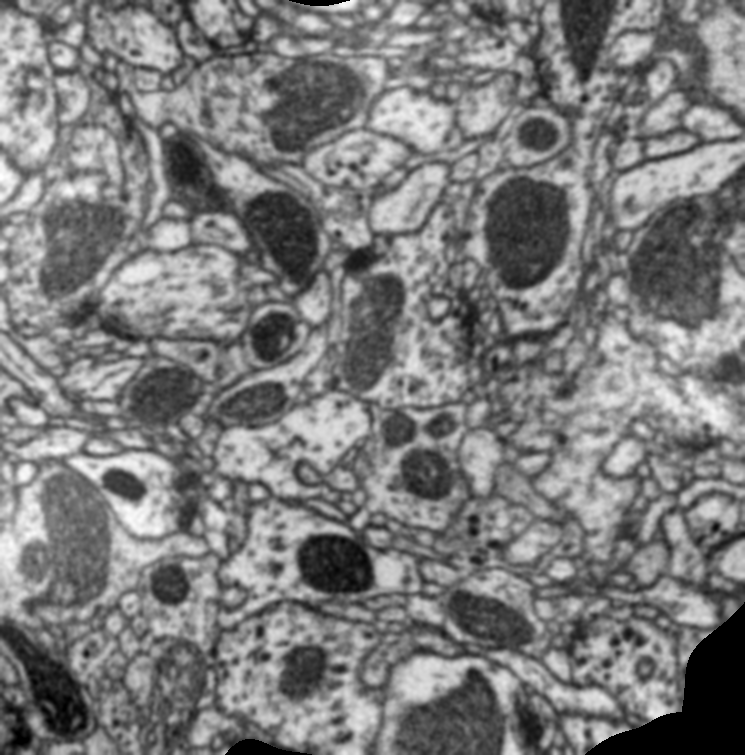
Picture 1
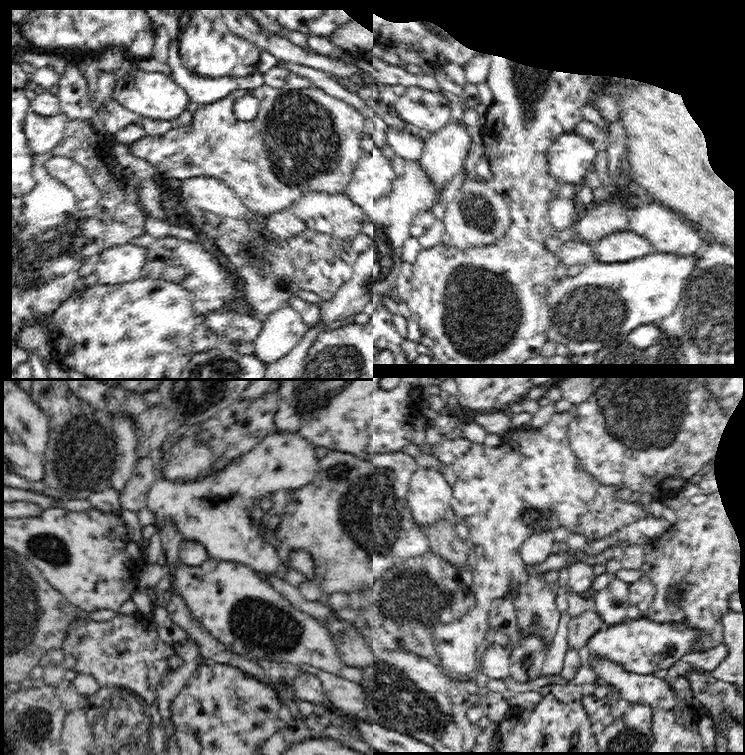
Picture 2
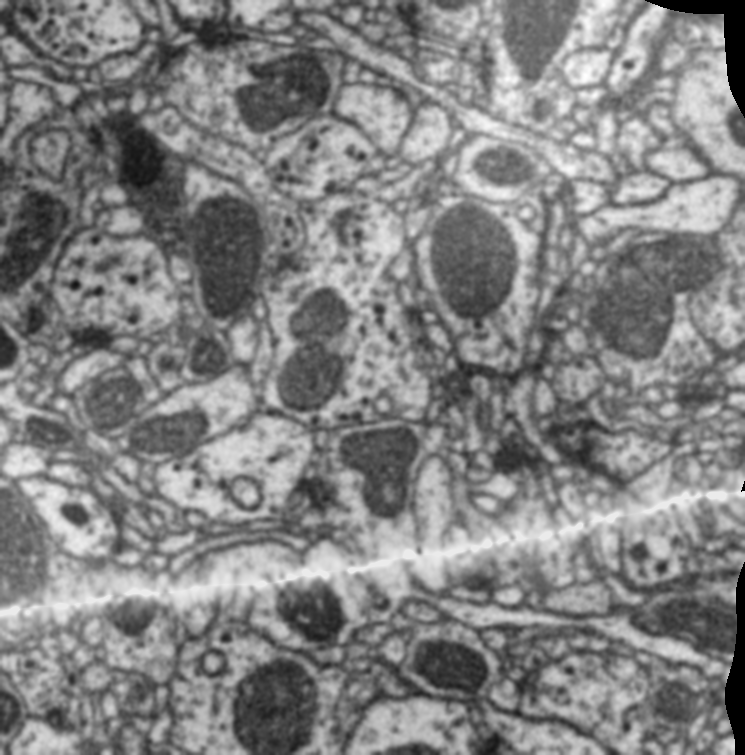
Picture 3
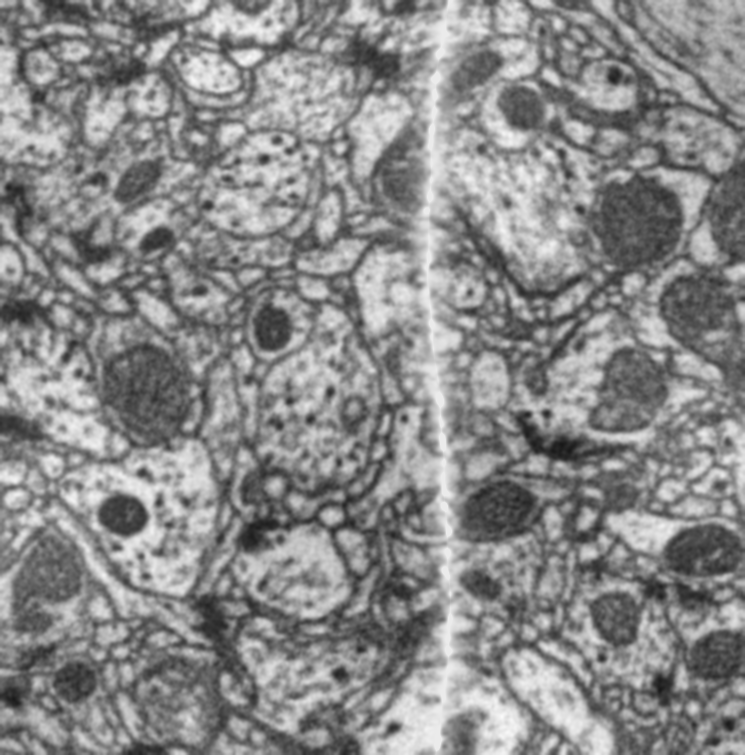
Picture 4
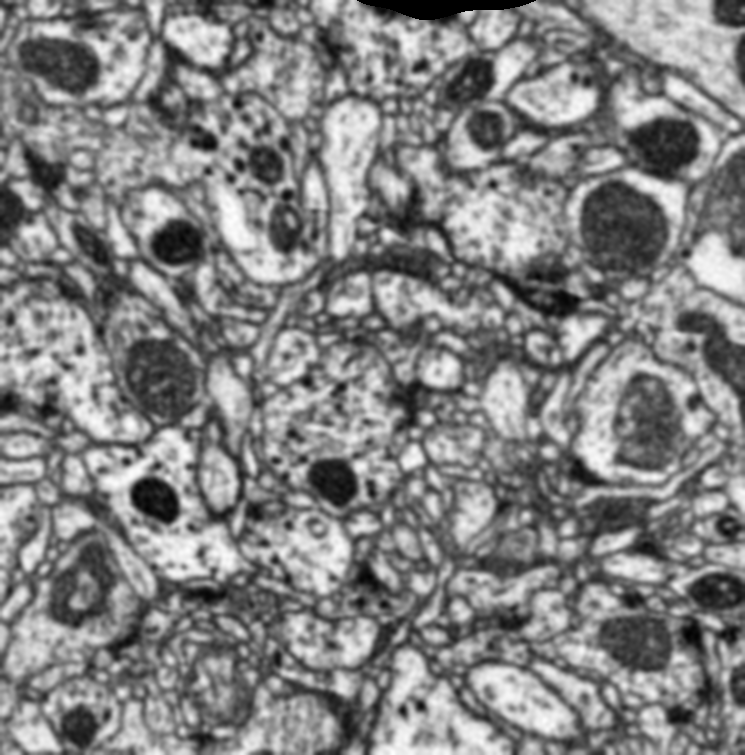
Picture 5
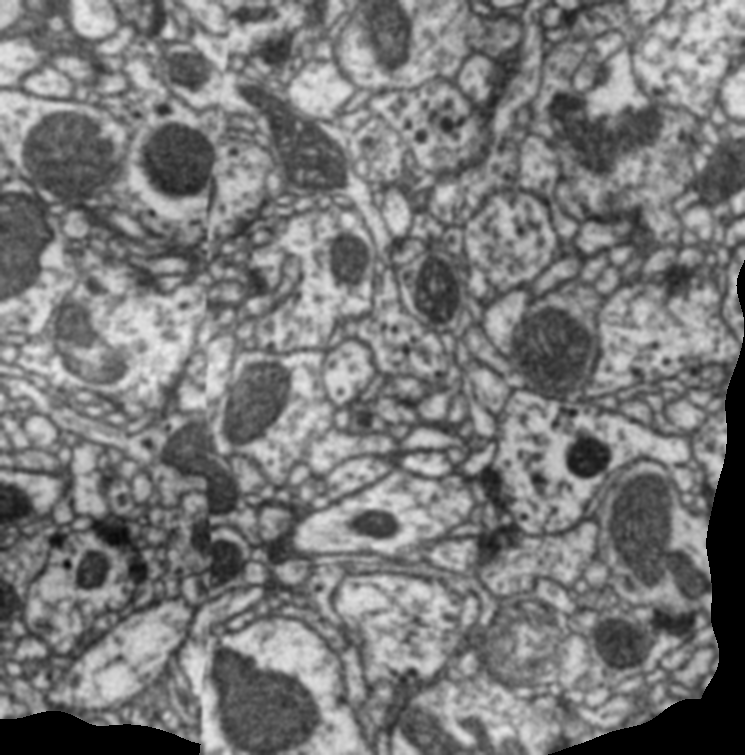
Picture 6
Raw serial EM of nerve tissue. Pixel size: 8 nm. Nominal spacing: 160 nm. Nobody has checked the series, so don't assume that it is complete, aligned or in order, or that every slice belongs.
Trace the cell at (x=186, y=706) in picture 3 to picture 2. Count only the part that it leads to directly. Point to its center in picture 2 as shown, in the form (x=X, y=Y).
(x=220, y=715)

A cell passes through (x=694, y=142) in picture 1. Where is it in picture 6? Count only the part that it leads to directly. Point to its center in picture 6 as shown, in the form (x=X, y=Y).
(x=46, y=82)

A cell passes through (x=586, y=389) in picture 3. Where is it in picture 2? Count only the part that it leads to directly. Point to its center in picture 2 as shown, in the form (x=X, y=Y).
(x=535, y=481)

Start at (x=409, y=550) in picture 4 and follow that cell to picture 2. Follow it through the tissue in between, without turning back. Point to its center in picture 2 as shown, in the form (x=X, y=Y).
(x=355, y=651)

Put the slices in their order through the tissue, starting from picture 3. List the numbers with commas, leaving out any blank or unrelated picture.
3, 1, 2, 6, 4, 5

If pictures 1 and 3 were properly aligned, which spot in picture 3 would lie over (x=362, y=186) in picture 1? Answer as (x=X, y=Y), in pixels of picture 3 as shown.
(x=310, y=190)

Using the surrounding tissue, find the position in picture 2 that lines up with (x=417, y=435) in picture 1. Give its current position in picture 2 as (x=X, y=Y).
(x=364, y=485)

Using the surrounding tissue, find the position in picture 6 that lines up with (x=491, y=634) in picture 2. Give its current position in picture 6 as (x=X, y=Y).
(x=146, y=472)

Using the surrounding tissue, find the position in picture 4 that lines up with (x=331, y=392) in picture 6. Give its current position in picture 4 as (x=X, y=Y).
(x=370, y=439)

